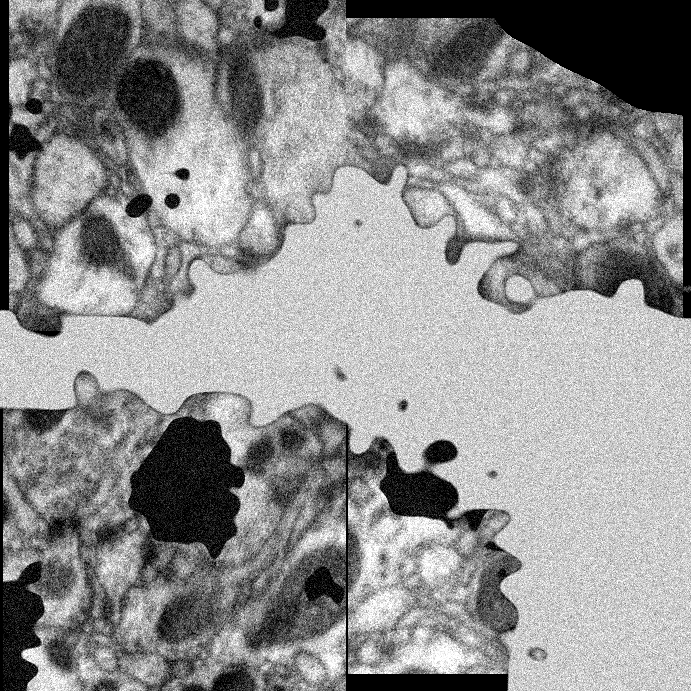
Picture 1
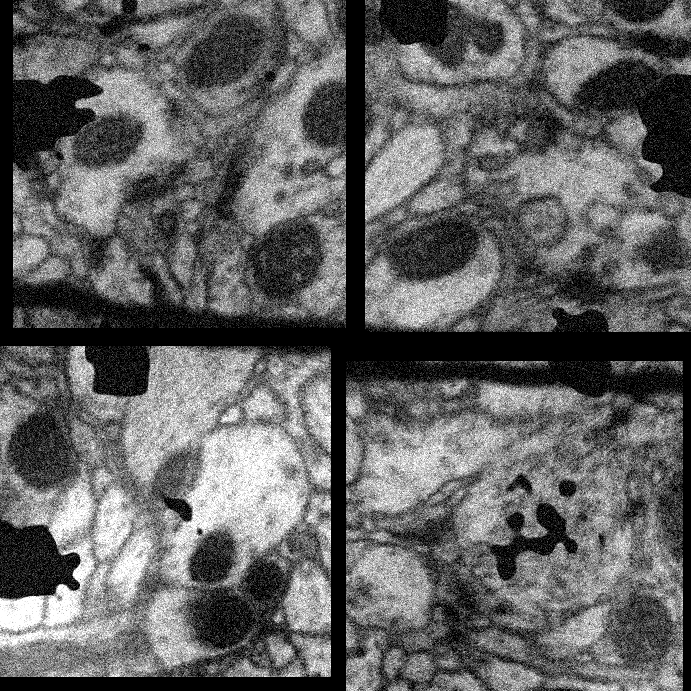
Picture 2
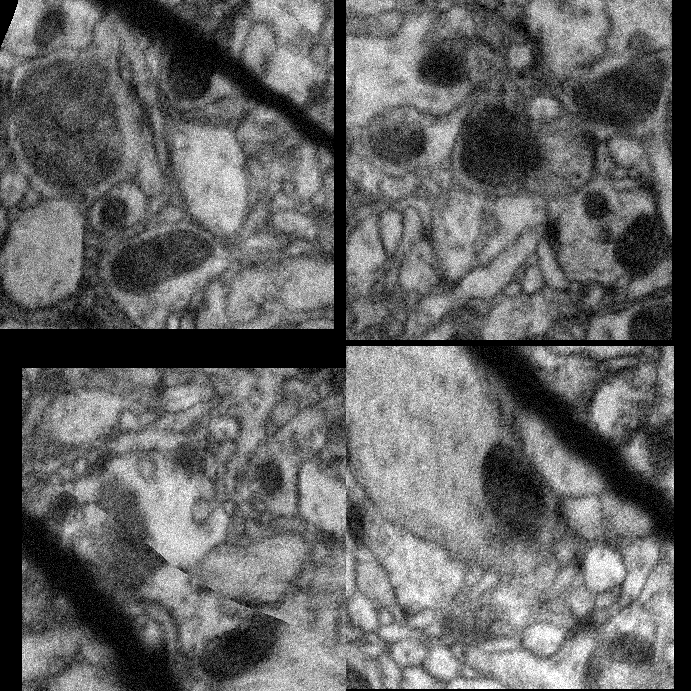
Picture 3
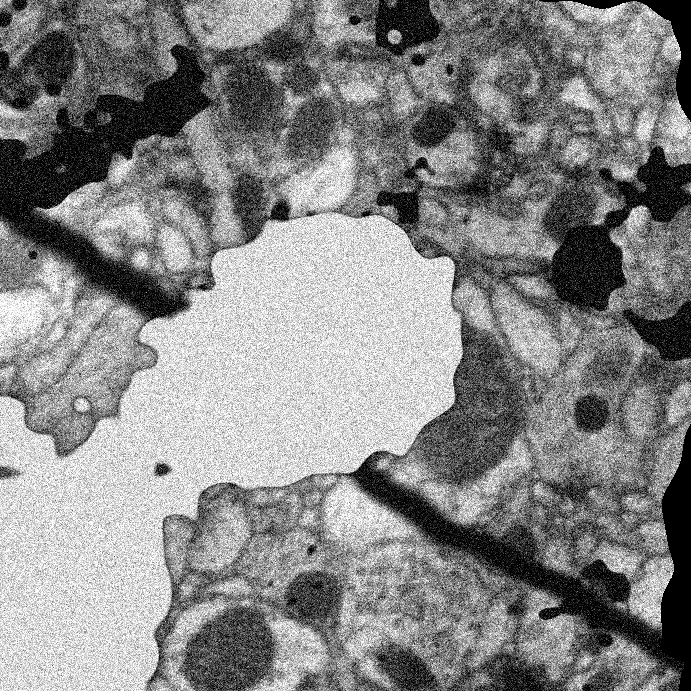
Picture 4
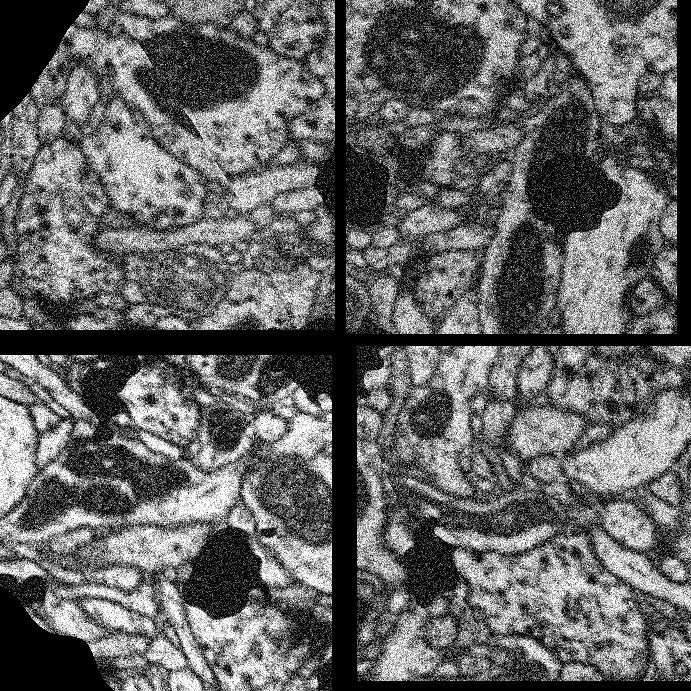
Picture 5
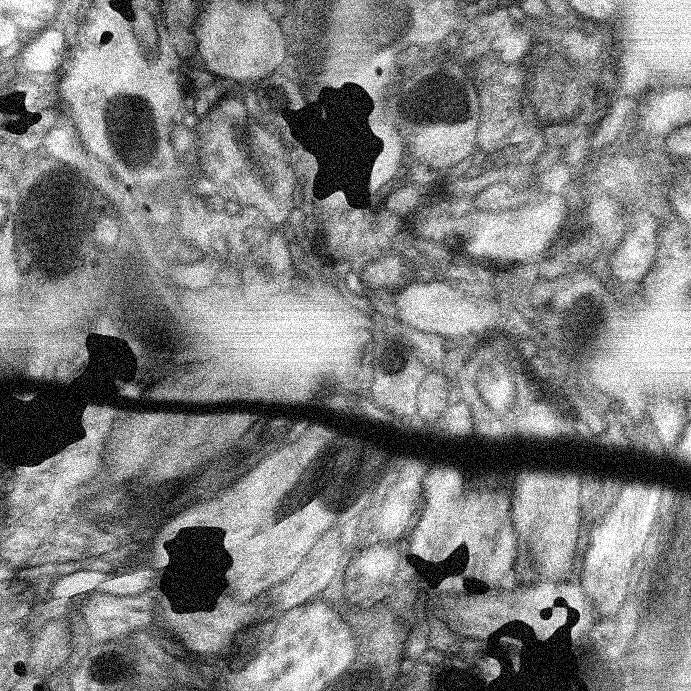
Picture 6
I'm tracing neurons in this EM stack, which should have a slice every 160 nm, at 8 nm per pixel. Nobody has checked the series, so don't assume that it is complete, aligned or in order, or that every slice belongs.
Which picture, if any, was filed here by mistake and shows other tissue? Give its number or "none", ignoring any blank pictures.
5

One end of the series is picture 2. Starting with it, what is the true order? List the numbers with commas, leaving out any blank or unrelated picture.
2, 1, 4, 3, 6

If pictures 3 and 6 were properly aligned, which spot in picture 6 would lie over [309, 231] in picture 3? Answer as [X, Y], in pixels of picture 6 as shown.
[327, 288]

